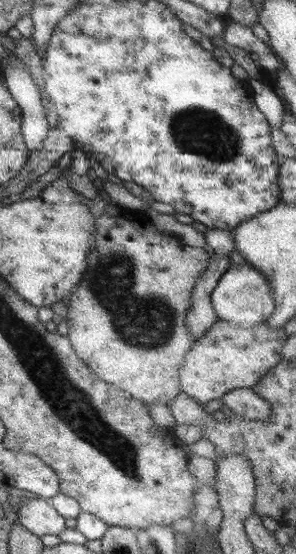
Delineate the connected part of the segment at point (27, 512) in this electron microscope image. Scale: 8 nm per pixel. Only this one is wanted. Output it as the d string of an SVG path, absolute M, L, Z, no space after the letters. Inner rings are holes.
M26 498L17 506L17 519L20 524L38 537L59 535L66 529L66 519L58 514L49 500Z

